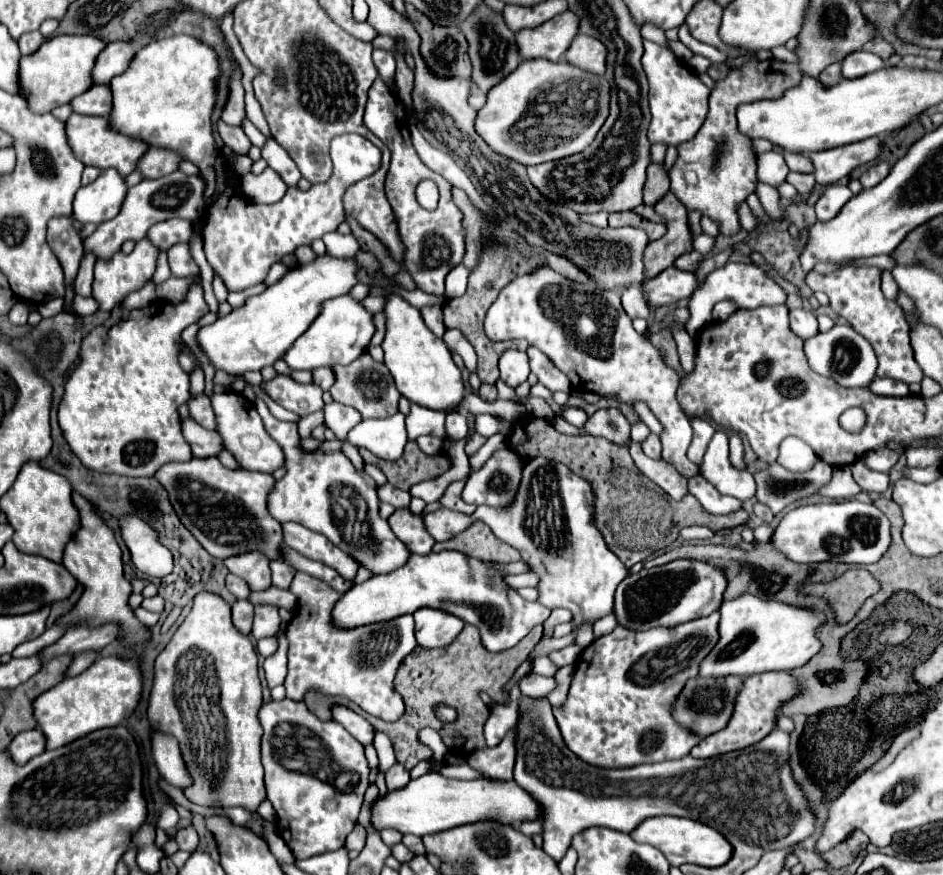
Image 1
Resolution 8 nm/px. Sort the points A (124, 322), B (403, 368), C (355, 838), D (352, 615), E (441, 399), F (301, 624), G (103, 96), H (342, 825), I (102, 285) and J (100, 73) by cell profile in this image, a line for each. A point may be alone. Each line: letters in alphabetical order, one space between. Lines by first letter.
A
B E
C
D
F
G
H
I
J

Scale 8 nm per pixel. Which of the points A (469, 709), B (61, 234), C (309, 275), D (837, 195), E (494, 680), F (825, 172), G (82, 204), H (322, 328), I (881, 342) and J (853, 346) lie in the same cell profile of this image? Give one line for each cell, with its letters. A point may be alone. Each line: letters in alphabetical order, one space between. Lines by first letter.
A E
B
C
D
F
G
H
I
J

